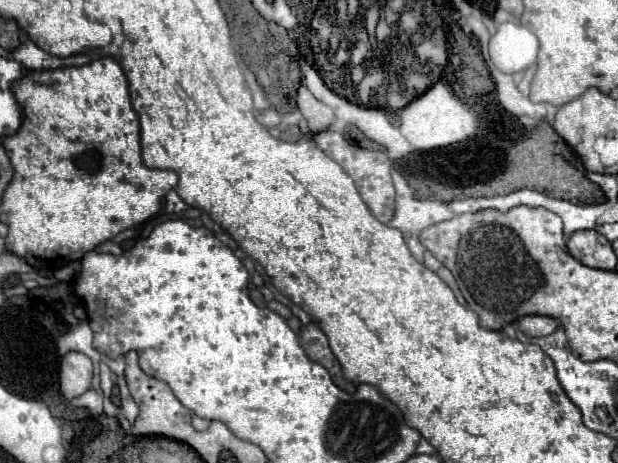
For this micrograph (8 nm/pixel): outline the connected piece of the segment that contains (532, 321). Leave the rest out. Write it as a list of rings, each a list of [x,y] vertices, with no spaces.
[[[522,316],[518,324],[526,336],[548,336],[558,328],[558,322],[550,316]]]

